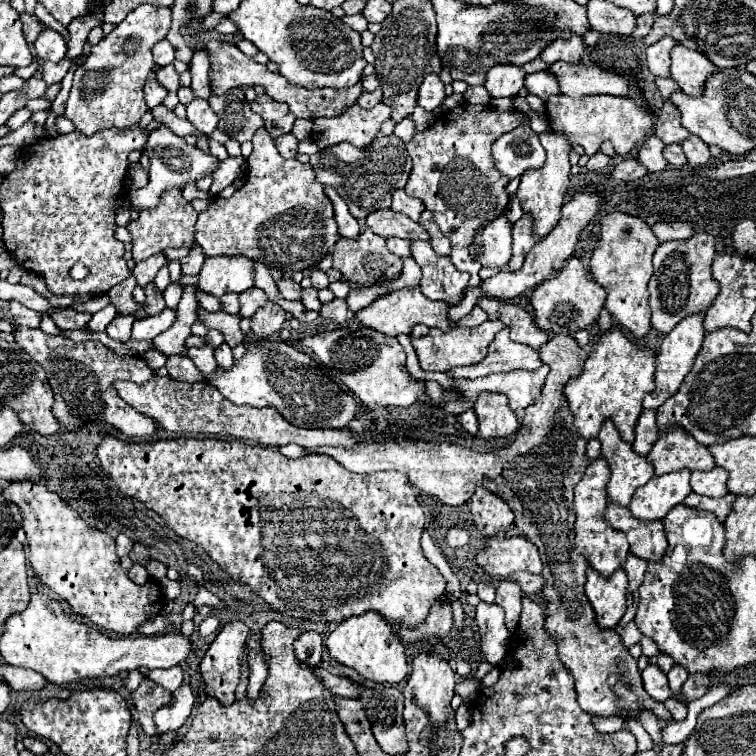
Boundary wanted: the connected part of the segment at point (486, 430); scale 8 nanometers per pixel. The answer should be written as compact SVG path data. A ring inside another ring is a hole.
M482 392L476 398L474 412L478 416L478 436L510 436L518 428L516 414L510 410L504 394L498 392Z

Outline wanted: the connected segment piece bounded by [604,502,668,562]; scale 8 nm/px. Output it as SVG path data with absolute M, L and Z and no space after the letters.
M608 502L604 518L610 522L612 528L618 528L628 536L632 554L648 562L662 560L662 556L666 554L668 542L662 520L652 520L652 524L644 524L644 520L636 520L632 512L628 512L628 508L620 508L612 502Z

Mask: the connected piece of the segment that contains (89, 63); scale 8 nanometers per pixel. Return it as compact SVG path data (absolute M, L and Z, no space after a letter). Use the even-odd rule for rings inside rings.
M142 4L128 14L110 34L92 46L86 62L74 72L74 84L66 102L64 116L70 118L86 136L106 128L132 128L148 112L144 100L144 84L156 66L152 60L152 46L166 38L170 30L170 8L156 8Z

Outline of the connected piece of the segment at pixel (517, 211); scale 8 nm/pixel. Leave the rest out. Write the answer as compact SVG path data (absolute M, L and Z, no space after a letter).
M512 196L510 202L508 202L508 208L506 208L506 218L514 224L522 214L524 214L524 212L522 212L522 204L520 204L518 196Z

